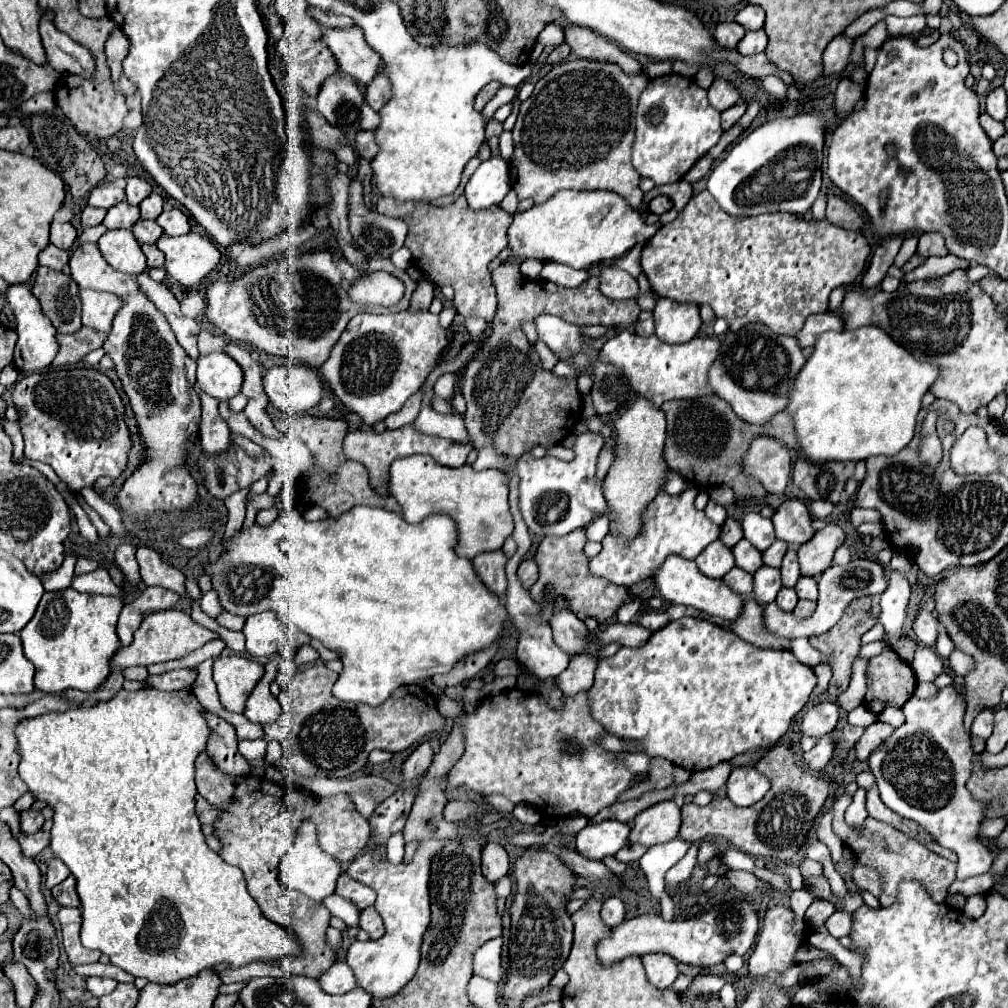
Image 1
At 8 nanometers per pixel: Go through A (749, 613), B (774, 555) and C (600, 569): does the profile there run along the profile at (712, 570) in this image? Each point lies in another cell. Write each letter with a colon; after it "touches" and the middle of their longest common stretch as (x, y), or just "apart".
A: apart
B: apart
C: touches (706, 546)

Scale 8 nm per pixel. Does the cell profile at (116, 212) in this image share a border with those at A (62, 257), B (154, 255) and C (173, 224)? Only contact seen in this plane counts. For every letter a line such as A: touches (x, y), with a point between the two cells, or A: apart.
A: apart
B: apart
C: apart

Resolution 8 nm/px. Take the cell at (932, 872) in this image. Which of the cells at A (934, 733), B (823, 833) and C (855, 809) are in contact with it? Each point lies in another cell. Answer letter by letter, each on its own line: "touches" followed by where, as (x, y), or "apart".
A: touches (957, 870)
B: touches (833, 830)
C: touches (855, 826)

